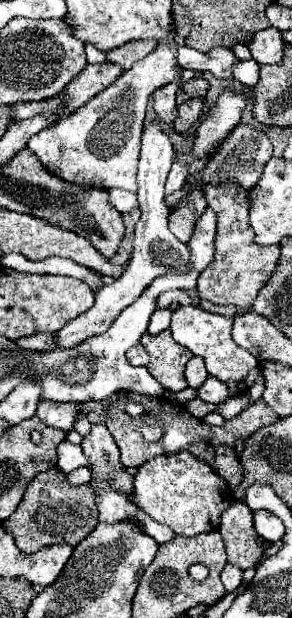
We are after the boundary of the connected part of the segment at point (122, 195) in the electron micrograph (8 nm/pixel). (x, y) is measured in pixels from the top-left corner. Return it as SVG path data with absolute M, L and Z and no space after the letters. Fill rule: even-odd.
M119 188L109 190L109 200L111 200L111 204L113 204L121 214L127 214L127 212L131 212L131 210L135 210L135 208L139 206L137 194L127 192L127 190L119 190Z

